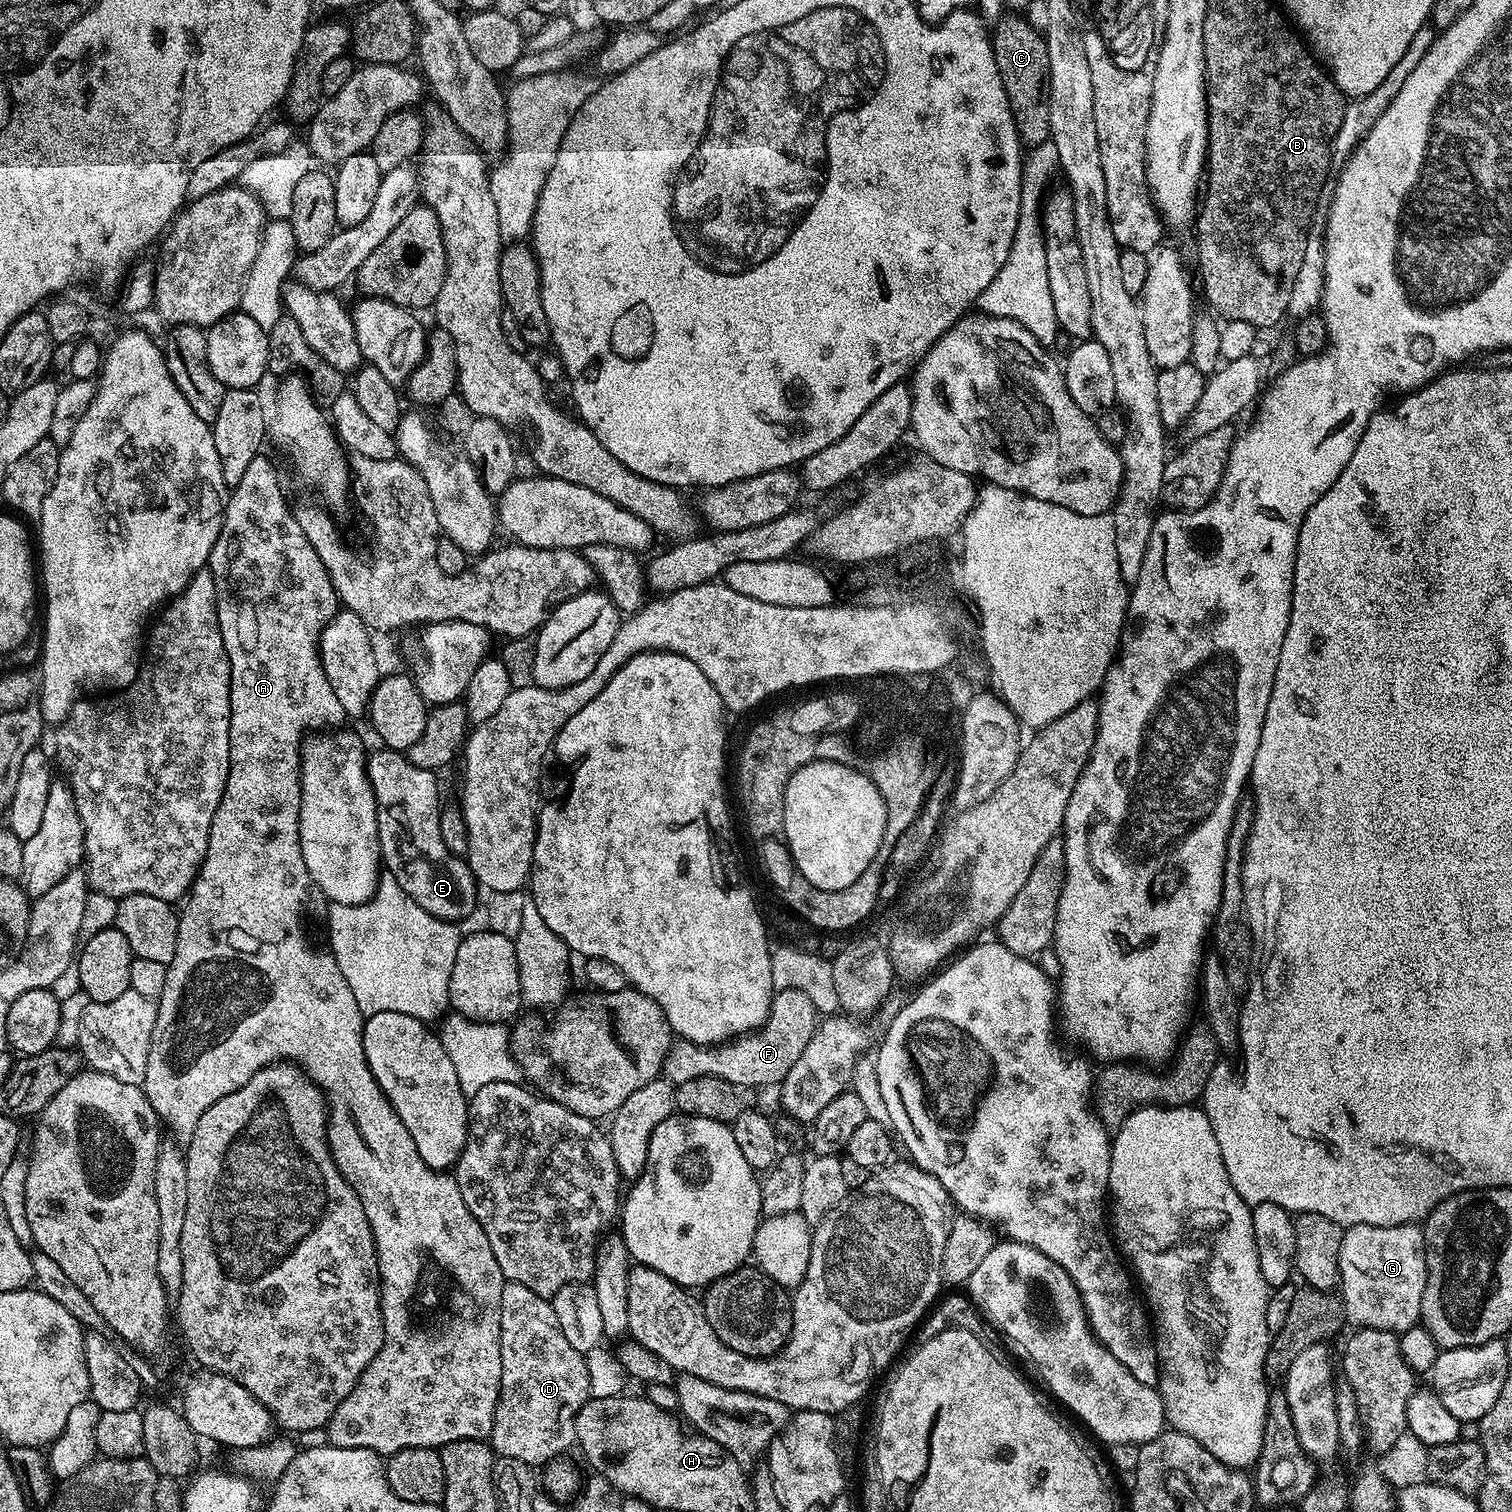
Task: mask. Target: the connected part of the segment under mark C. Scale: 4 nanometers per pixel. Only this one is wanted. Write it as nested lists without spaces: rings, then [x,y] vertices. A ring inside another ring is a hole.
[[[1004,14],[997,21],[991,37],[994,58],[998,62],[998,74],[1002,74],[1002,82],[1020,135],[1020,143],[1029,149],[1037,148],[1040,144],[1048,142],[1052,134],[1050,130],[1050,54],[1045,33],[1035,29],[1023,15]]]

